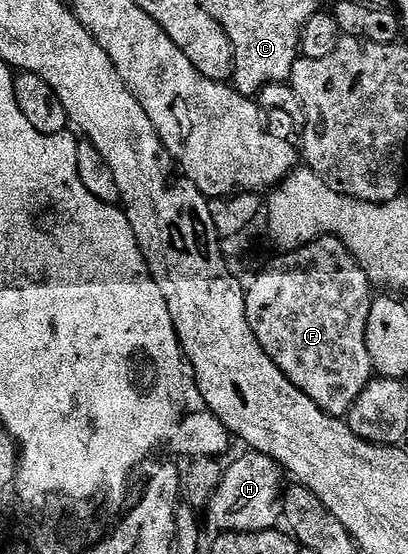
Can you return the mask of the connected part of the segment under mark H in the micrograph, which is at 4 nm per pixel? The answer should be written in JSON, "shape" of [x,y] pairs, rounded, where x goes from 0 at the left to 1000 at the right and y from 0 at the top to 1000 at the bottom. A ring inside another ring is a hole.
{"shape":[[[600,816],[544,852],[537,877],[527,881],[500,935],[515,940],[525,960],[586,964],[588,960],[637,960],[667,957],[684,948],[694,926],[696,850],[676,830],[645,819]],[[505,926],[505,931],[502,931]]]}

